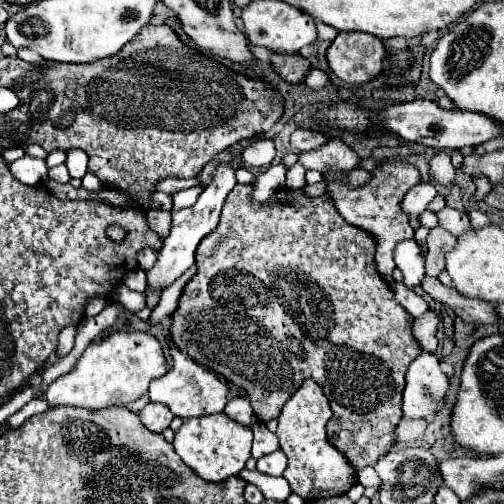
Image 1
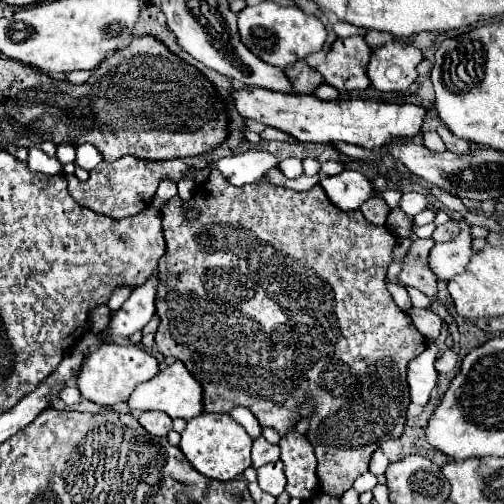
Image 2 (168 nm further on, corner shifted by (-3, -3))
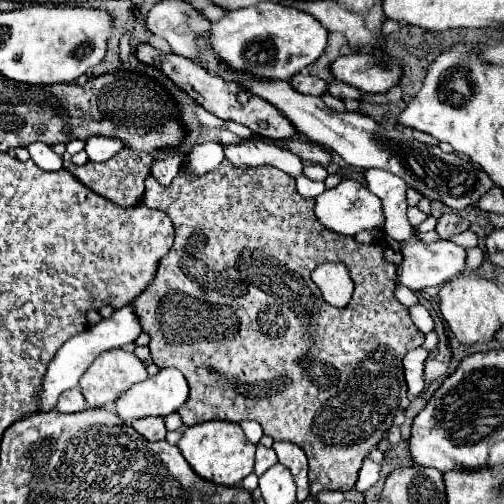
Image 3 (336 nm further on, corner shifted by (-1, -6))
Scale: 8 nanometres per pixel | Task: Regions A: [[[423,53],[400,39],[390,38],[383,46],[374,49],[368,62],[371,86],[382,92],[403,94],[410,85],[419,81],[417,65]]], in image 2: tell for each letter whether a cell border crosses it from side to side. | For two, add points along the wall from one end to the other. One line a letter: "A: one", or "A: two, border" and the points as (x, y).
A: one

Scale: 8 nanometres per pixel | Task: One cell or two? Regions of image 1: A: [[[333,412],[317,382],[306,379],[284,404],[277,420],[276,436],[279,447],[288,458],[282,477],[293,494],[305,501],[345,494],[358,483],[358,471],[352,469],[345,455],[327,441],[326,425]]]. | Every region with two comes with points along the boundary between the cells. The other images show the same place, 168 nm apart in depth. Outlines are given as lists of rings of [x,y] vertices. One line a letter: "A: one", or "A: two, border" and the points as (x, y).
A: one

